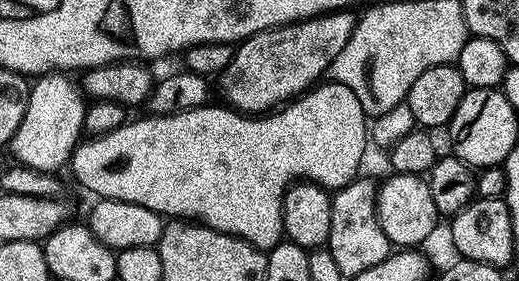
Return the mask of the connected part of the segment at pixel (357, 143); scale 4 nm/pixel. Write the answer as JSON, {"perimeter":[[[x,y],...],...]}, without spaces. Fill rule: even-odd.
{"perimeter":[[[332,81],[322,82],[320,85],[306,91],[304,95],[292,100],[288,105],[282,106],[272,113],[262,114],[260,117],[234,111],[225,105],[220,105],[221,107],[213,106],[196,107],[194,111],[178,111],[172,115],[153,115],[148,117],[149,119],[137,119],[134,123],[133,120],[127,121],[123,126],[111,133],[100,137],[89,137],[84,141],[78,142],[76,149],[73,150],[73,158],[71,160],[74,177],[87,190],[94,191],[94,196],[143,205],[147,209],[156,211],[162,217],[176,217],[181,221],[196,221],[211,229],[221,231],[225,235],[234,235],[240,239],[245,239],[251,245],[262,249],[276,247],[278,243],[282,242],[285,230],[283,225],[283,197],[285,196],[285,190],[294,181],[308,181],[310,183],[318,183],[320,187],[326,189],[336,189],[345,187],[358,178],[360,171],[357,170],[360,169],[361,158],[365,155],[365,143],[367,145],[367,116],[359,105],[359,97],[355,97],[355,93],[351,93],[351,89],[347,89],[347,85]]]}

